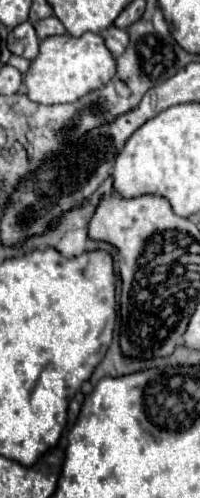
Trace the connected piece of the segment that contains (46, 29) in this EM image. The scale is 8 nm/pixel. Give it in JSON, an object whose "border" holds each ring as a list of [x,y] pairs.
{"border":[[[48,17],[48,19],[42,19],[38,23],[34,23],[34,29],[38,33],[40,39],[46,39],[46,37],[52,37],[52,35],[64,35],[66,29],[64,25],[60,23],[58,17]]]}

